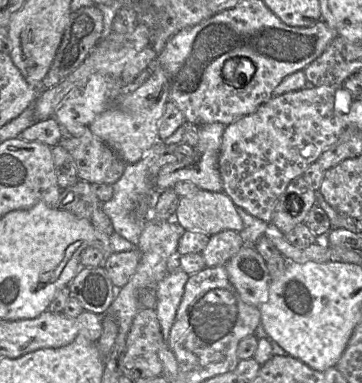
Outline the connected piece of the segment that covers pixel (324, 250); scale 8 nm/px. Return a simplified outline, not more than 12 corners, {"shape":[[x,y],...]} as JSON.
{"shape":[[272,223],[265,236],[296,263],[331,261],[324,236],[308,247],[290,244]]}

